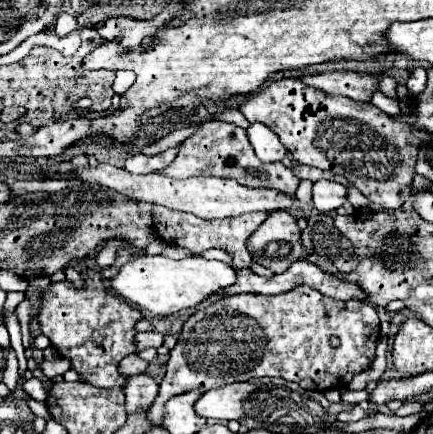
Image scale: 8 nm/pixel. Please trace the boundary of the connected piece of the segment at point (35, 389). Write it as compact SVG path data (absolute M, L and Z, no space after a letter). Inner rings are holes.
M35 377L27 380L23 385L23 390L25 390L33 399L39 402L46 402L48 392L44 390L43 383Z

